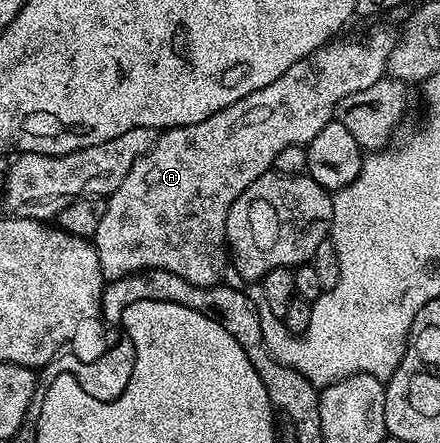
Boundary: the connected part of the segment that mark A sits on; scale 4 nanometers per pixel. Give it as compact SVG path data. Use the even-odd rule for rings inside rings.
M374 31L363 39L331 41L316 49L307 59L296 61L296 65L292 65L284 77L276 77L272 85L264 85L264 89L248 93L248 97L208 117L208 121L163 130L157 136L154 148L128 169L128 177L124 177L122 184L106 199L104 218L92 240L103 280L123 279L138 271L164 269L168 273L176 273L176 277L184 277L184 281L192 281L192 285L219 286L226 267L228 271L226 222L232 201L236 201L252 181L273 168L280 149L310 143L312 137L316 137L316 133L335 118L344 97L360 89L368 89L368 85L376 85L376 81L386 75L395 38L395 32Z

